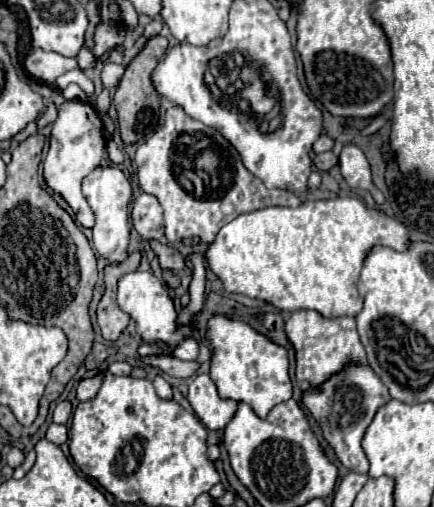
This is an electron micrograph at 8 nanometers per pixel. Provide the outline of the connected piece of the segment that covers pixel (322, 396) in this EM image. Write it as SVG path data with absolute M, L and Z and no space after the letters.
M347 366L343 372L331 376L319 392L307 390L303 396L305 408L319 422L325 440L333 446L341 464L359 474L367 474L369 470L369 460L361 448L363 434L379 406L383 406L389 400L389 390L383 386L383 382L375 376L375 372L369 366Z

